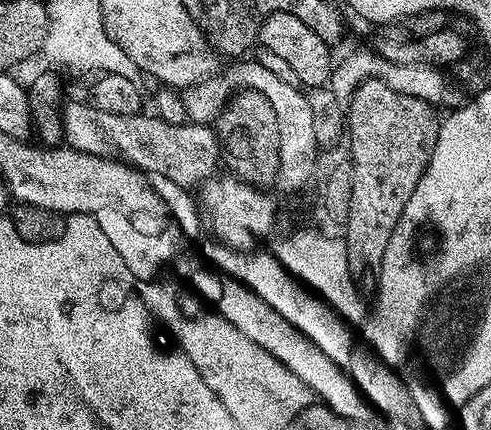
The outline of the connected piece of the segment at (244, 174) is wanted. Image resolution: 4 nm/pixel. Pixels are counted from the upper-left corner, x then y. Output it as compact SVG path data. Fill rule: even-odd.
M242 88L222 107L212 123L223 151L238 160L237 177L254 188L270 188L278 182L280 168L280 120L276 120L276 108L259 90Z

